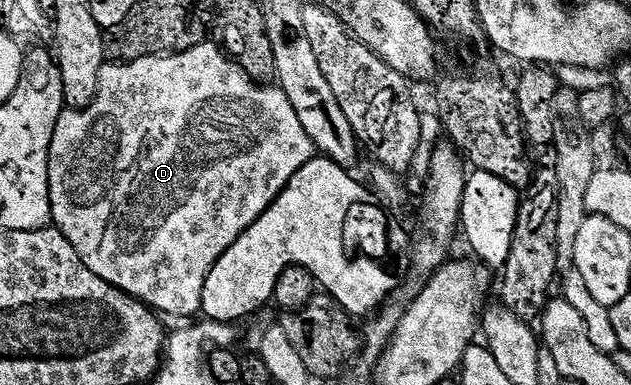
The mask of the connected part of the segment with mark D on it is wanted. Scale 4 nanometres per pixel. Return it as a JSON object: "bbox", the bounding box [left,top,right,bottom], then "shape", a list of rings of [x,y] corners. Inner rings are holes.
{"bbox":[48,40,314,315],"shape":[[[205,40],[174,54],[151,54],[129,62],[105,61],[100,68],[94,100],[90,100],[90,104],[80,110],[61,110],[50,136],[48,195],[52,222],[56,229],[62,232],[62,236],[66,236],[66,240],[70,240],[70,244],[74,244],[74,252],[78,252],[82,264],[86,264],[90,272],[102,276],[102,280],[111,286],[123,290],[131,298],[136,298],[161,315],[195,315],[199,311],[202,284],[214,260],[218,260],[218,256],[222,256],[222,252],[234,244],[236,237],[276,199],[290,176],[294,176],[294,172],[298,172],[298,168],[302,168],[302,164],[314,156],[310,136],[306,136],[306,128],[302,128],[294,108],[290,108],[286,92],[282,92],[275,84],[254,82],[215,41],[212,42]]]}

